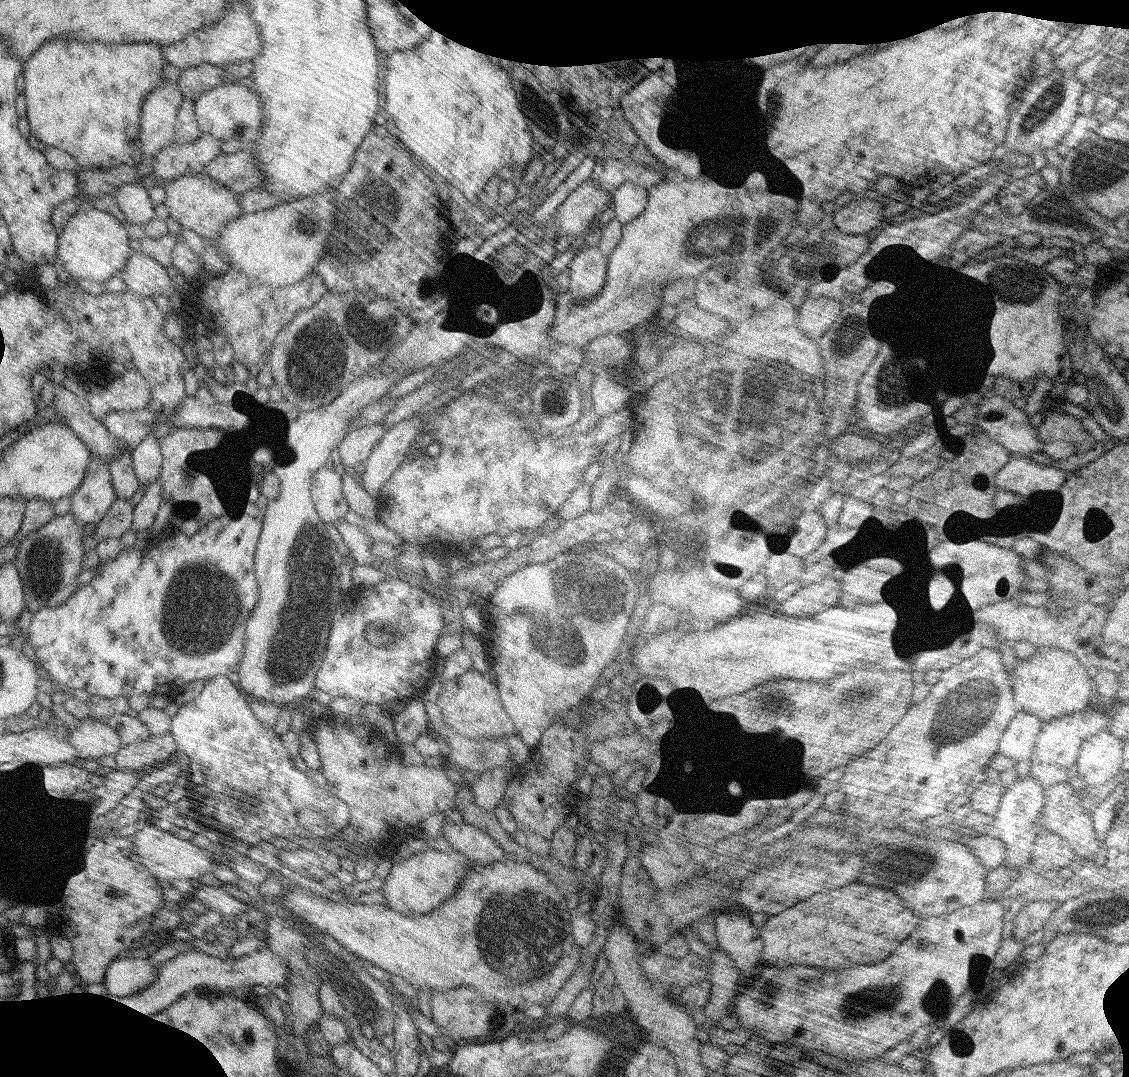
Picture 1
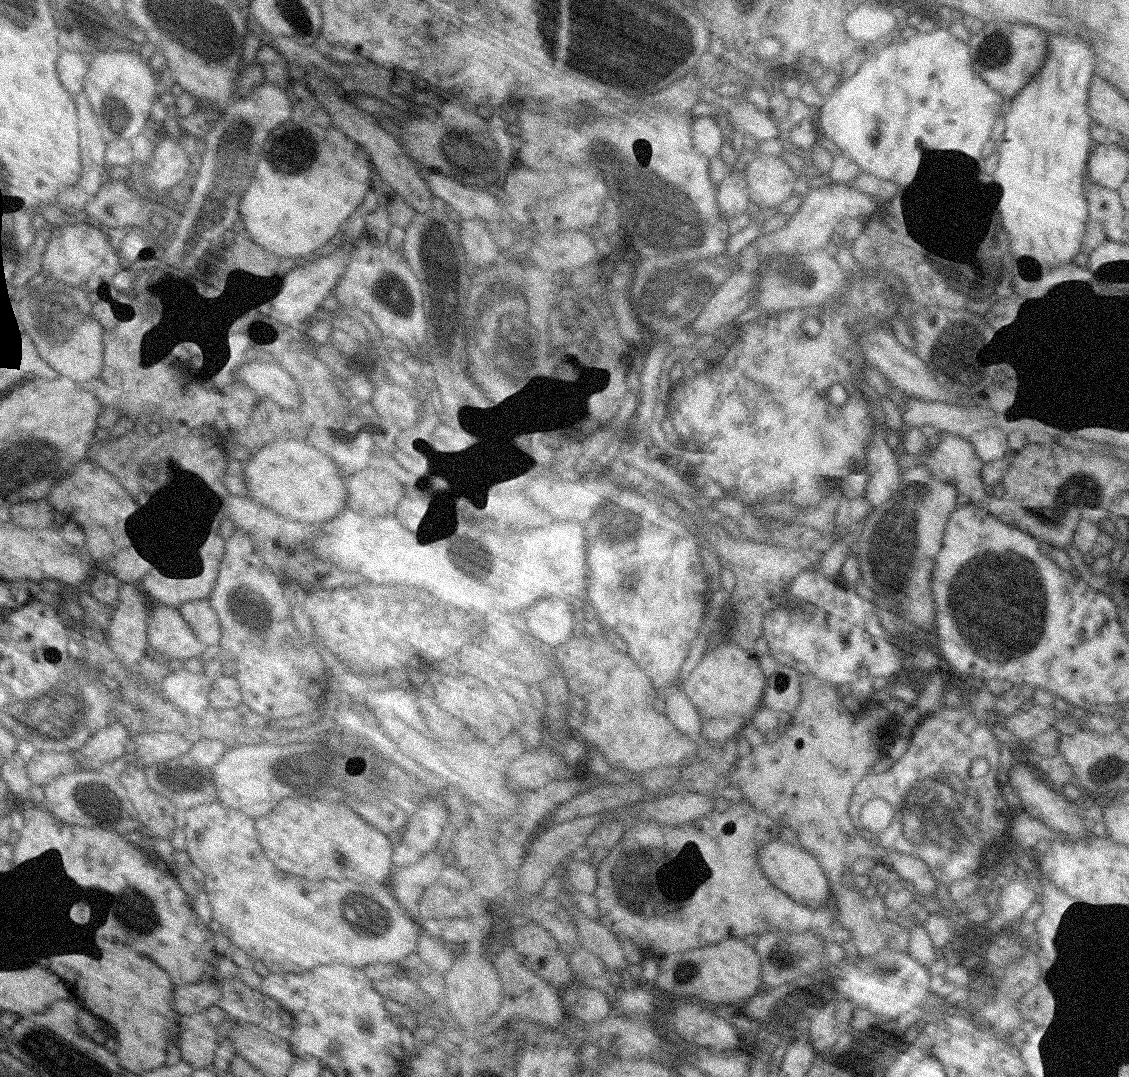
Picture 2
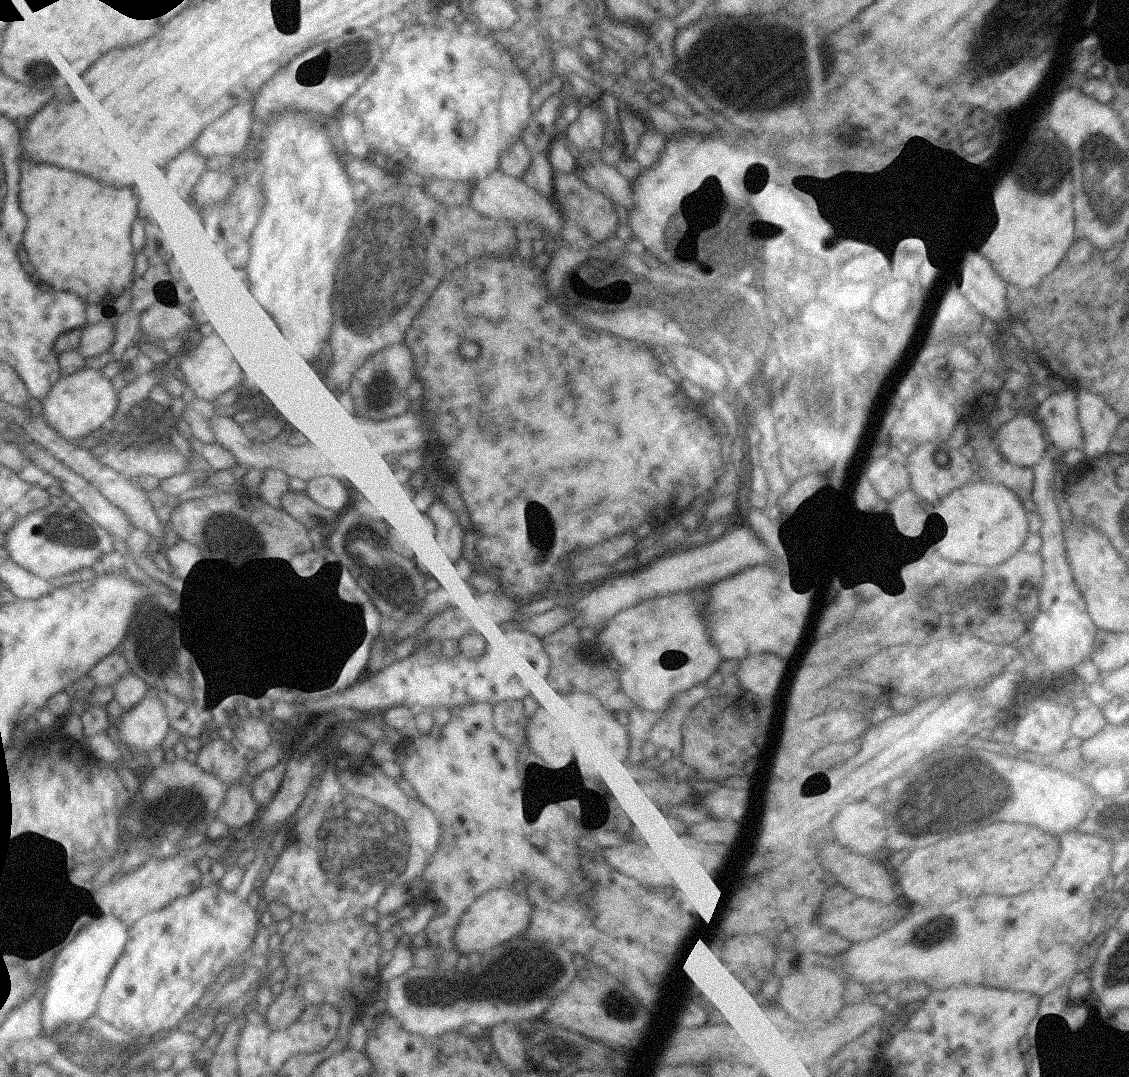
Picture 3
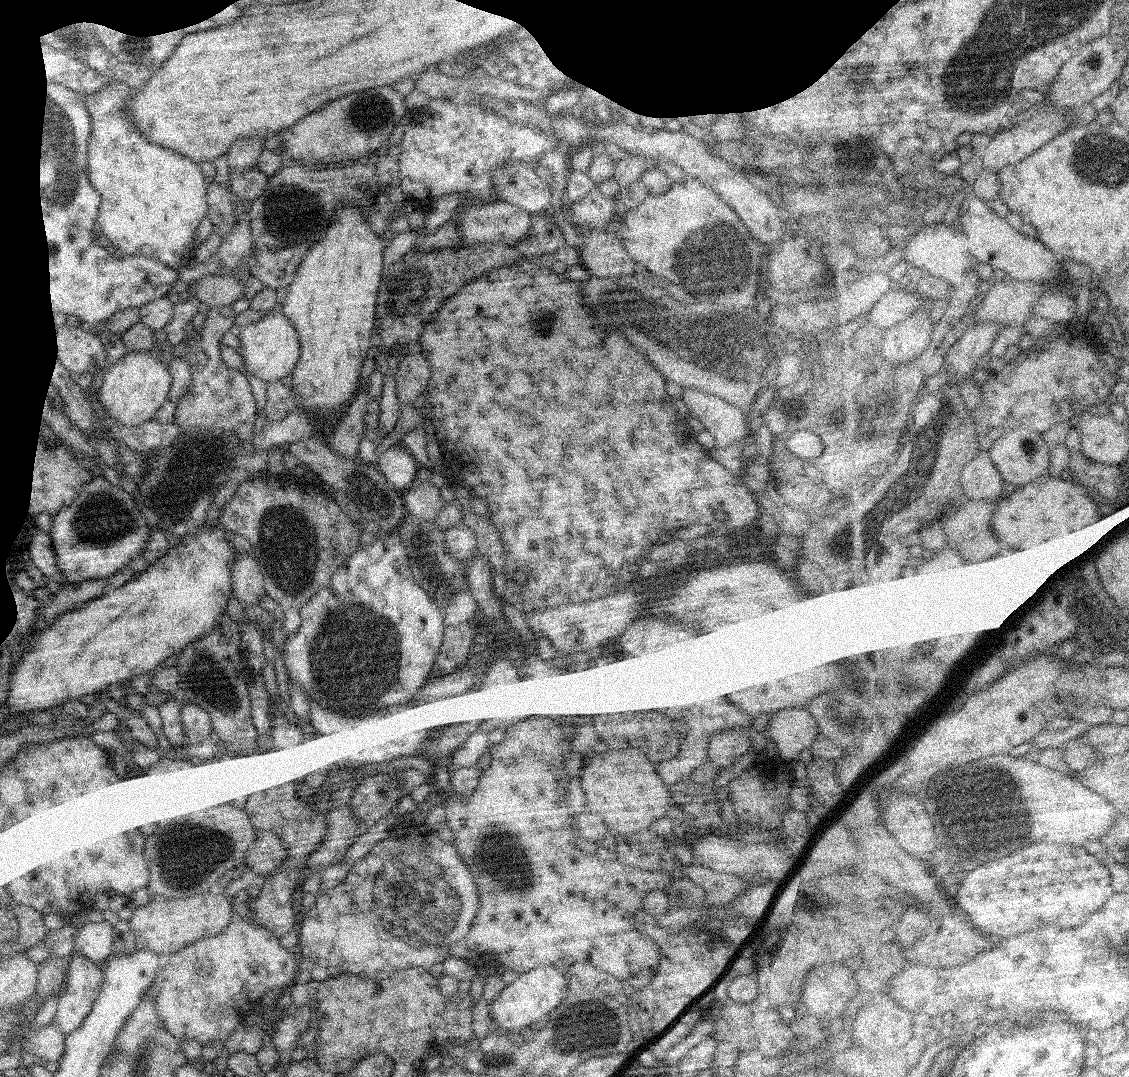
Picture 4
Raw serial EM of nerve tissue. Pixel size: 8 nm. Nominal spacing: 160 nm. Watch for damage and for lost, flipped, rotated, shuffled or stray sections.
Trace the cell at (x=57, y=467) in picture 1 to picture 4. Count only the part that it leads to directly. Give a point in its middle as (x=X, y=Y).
(x=93, y=538)

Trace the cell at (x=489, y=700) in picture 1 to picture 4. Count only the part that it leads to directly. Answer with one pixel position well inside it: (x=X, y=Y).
(x=619, y=786)

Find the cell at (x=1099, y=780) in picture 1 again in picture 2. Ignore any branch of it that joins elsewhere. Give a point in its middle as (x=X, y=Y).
(x=126, y=632)

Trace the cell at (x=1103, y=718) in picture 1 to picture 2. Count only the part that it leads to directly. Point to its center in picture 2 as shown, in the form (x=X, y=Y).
(x=166, y=633)

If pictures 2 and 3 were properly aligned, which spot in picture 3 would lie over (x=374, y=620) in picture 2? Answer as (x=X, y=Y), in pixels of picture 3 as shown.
(x=932, y=656)

